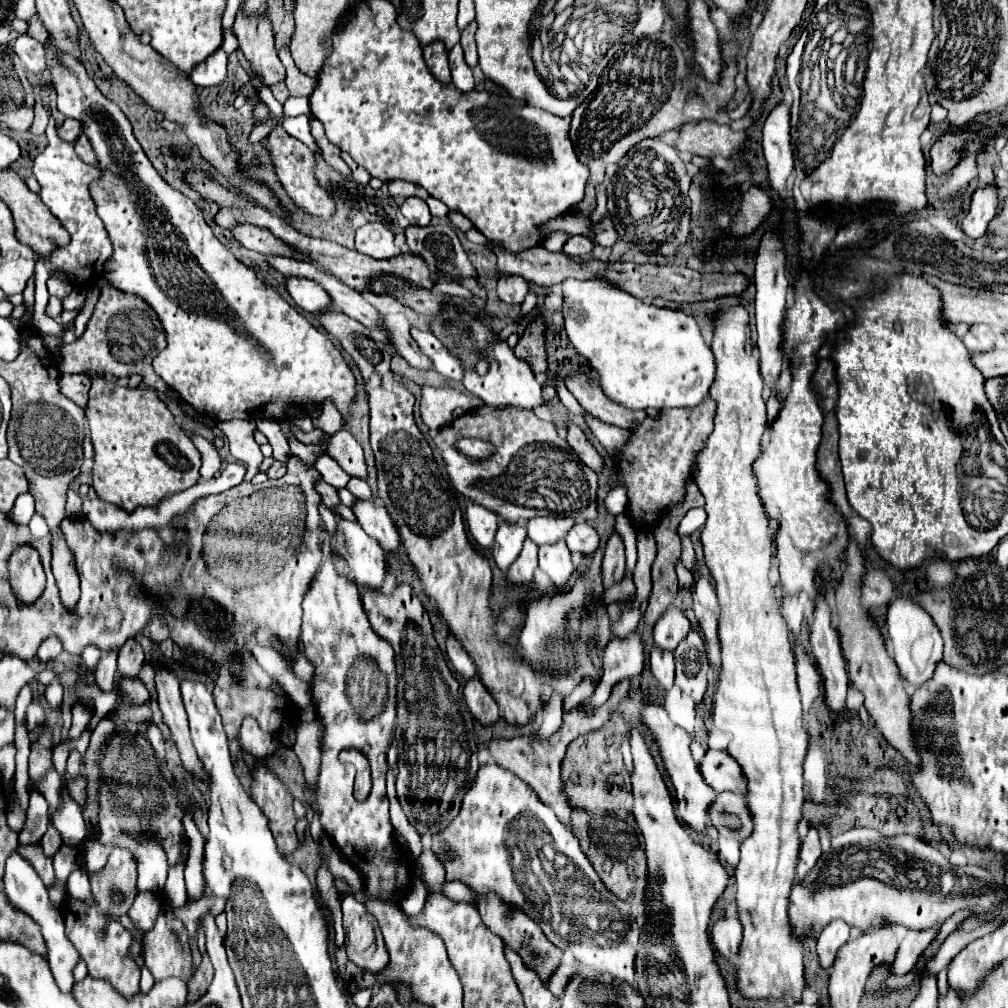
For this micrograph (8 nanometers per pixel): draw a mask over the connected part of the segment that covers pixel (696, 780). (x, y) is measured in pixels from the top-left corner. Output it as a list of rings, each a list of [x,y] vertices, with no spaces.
[[[648,705],[642,711],[642,721],[648,725],[654,739],[660,745],[662,759],[666,763],[666,769],[670,773],[670,779],[672,779],[672,785],[674,785],[674,791],[676,791],[676,799],[678,799],[678,805],[676,805],[678,819],[684,825],[688,825],[692,831],[706,833],[706,823],[710,821],[710,805],[712,805],[716,793],[712,791],[712,787],[708,787],[708,783],[700,775],[700,763],[692,757],[692,751],[690,751],[692,735],[686,729],[682,729],[680,725],[676,725],[670,719],[670,715],[666,713],[666,709],[656,707],[656,705]]]

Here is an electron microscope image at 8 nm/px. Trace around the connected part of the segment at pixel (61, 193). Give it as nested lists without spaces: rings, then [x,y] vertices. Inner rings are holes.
[[[50,115],[49,124],[46,129],[48,135],[48,147],[34,159],[34,177],[38,179],[42,191],[40,197],[44,205],[50,209],[50,213],[62,223],[62,227],[70,233],[72,241],[66,247],[60,247],[50,255],[52,269],[64,269],[76,275],[74,285],[92,285],[94,275],[102,275],[102,265],[106,259],[112,255],[112,243],[108,239],[108,231],[102,223],[102,219],[96,213],[94,201],[90,197],[88,185],[92,179],[100,177],[100,169],[82,163],[76,153],[72,143],[62,141],[56,135],[56,123]]]

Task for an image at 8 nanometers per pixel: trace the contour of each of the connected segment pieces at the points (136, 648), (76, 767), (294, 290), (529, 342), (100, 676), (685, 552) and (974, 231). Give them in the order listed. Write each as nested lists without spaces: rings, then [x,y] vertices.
[[[128,639],[118,649],[118,673],[120,673],[120,677],[136,677],[142,663],[144,663],[144,655],[142,655],[140,643],[136,639]]]
[[[70,751],[68,757],[68,777],[76,777],[82,771],[82,753]]]
[[[290,277],[286,279],[286,291],[294,299],[294,303],[310,313],[320,313],[330,305],[328,293],[314,281],[310,279],[300,279],[300,277]]]
[[[538,315],[534,323],[528,325],[524,335],[514,347],[514,355],[526,361],[534,373],[546,371],[546,349],[544,349],[544,319]]]
[[[108,651],[102,655],[98,667],[96,667],[96,683],[102,689],[112,689],[116,683],[116,653]]]
[[[690,537],[682,539],[682,561],[690,571],[694,571],[694,547],[692,547]]]
[[[996,183],[978,187],[974,191],[970,209],[968,209],[968,213],[964,215],[964,221],[962,221],[964,233],[970,239],[978,239],[986,233],[986,225],[996,215],[996,209],[998,209],[998,203],[1000,203],[998,191],[1000,191],[1000,187]]]

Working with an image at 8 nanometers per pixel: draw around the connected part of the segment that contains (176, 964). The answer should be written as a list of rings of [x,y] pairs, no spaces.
[[[170,909],[160,911],[160,919],[152,931],[148,931],[142,939],[144,945],[144,965],[150,969],[156,981],[168,977],[184,977],[190,973],[190,947],[188,933],[182,921],[174,919]]]

